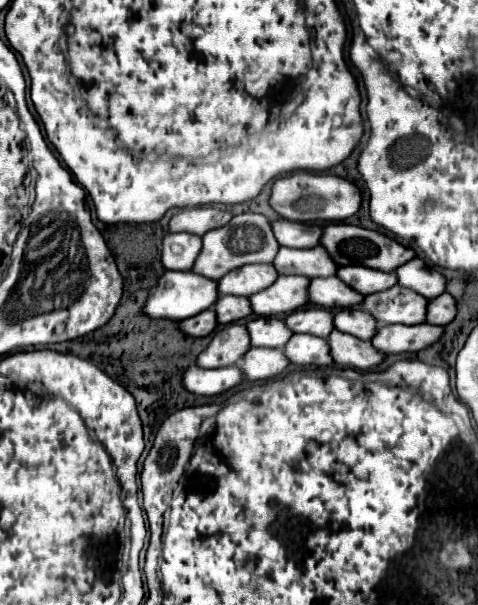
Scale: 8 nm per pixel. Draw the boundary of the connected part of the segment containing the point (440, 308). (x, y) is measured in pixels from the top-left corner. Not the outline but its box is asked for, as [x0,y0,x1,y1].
[426,292,456,326]

